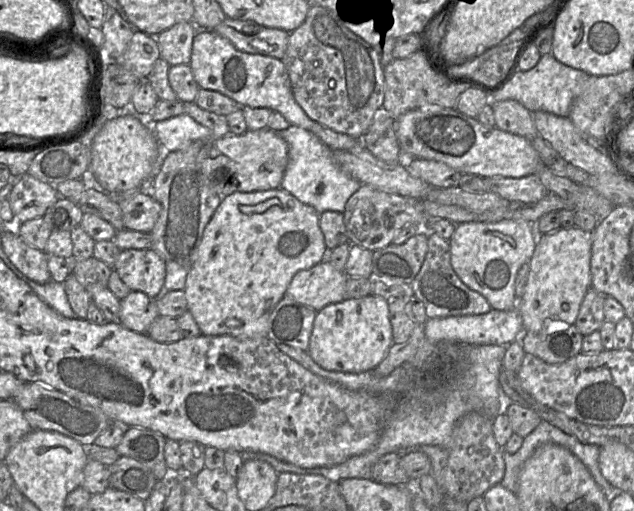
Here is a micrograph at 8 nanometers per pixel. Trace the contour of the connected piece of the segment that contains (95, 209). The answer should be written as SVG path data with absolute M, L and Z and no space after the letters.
M86 189L78 197L69 198L83 213L92 213L108 221L117 231L125 229L119 204L102 193Z

